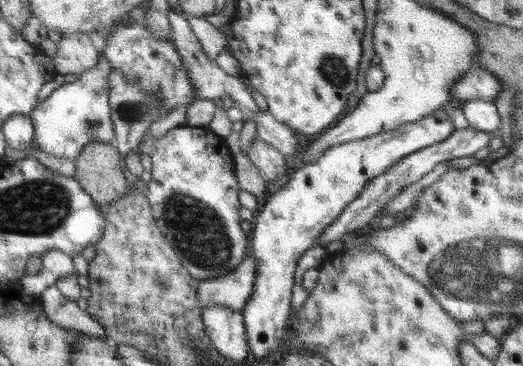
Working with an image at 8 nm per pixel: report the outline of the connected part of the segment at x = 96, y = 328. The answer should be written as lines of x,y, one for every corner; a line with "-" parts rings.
55,285
46,288
40,296
47,318
55,320
64,328
73,328
108,340
105,329
84,309
83,304
63,296

